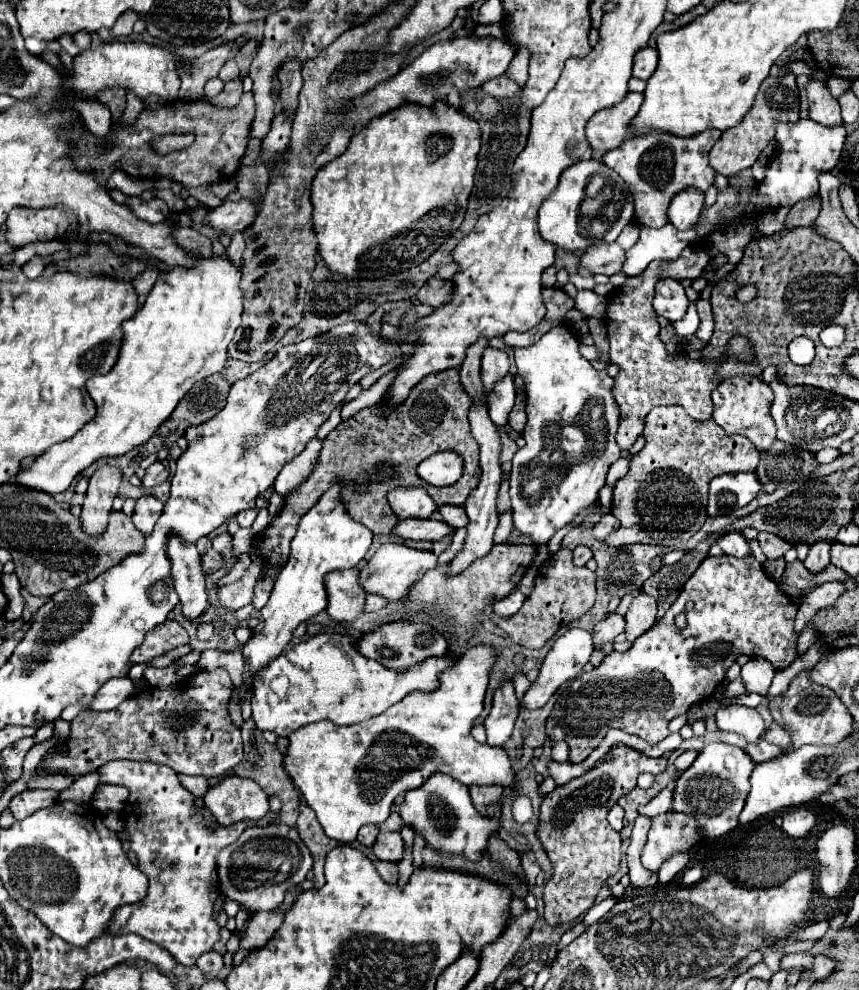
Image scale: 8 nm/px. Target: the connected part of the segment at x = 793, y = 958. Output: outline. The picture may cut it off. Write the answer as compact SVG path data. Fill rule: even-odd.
M804 952L804 954L788 954L782 960L782 968L786 968L786 970L790 970L790 968L800 970L800 968L810 968L810 966L814 966L814 956L810 952Z

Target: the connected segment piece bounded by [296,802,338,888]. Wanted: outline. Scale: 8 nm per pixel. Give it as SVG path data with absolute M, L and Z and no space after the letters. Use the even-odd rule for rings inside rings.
M304 802L300 804L300 818L298 818L296 828L314 858L314 888L322 888L324 886L324 858L328 850L338 846L338 842L328 840L320 822L316 820L316 814Z

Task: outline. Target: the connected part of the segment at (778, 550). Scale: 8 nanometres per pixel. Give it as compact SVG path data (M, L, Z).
M760 532L758 534L758 542L762 546L762 552L766 554L766 558L782 558L784 552L788 548L792 548L786 540L774 536L774 534L766 534L766 532Z

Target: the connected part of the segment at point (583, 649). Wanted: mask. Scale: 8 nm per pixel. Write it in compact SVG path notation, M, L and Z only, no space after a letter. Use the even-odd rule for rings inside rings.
M570 628L566 634L562 634L562 636L554 642L554 646L552 646L552 650L548 652L546 660L542 662L538 678L534 680L534 684L530 686L530 690L524 694L524 698L520 700L520 710L536 710L536 708L544 706L544 704L550 700L550 696L552 696L564 682L574 680L576 676L580 676L582 666L590 660L592 650L594 650L594 646L592 646L592 636L590 636L590 632L580 630L580 628Z

